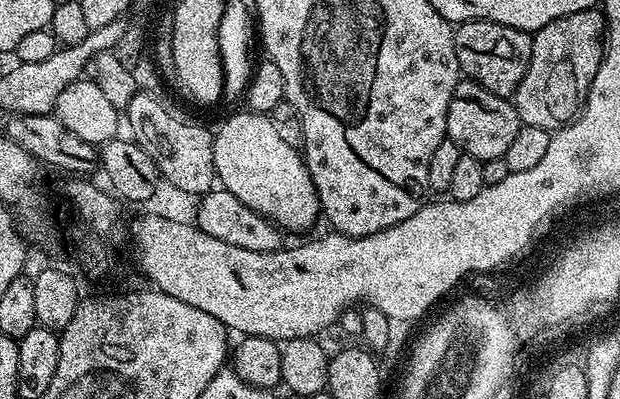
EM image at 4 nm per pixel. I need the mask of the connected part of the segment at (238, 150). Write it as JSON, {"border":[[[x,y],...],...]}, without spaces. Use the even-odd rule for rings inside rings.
{"border":[[[240,111],[223,121],[213,137],[213,161],[220,187],[235,194],[243,206],[255,210],[286,233],[307,231],[317,216],[319,220],[322,211],[302,153],[279,138],[268,115]]]}

